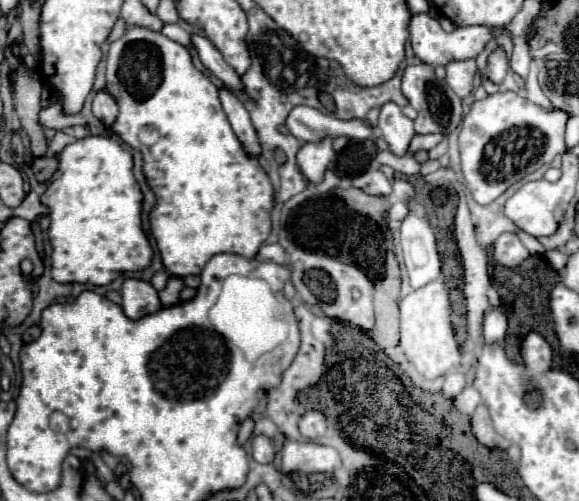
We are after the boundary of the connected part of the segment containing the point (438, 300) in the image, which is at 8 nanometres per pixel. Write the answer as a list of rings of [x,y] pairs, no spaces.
[[[434,280],[400,300],[400,346],[406,358],[418,370],[430,370],[430,372],[420,372],[426,378],[436,378],[460,364],[460,352],[450,324],[448,290],[442,280]]]

